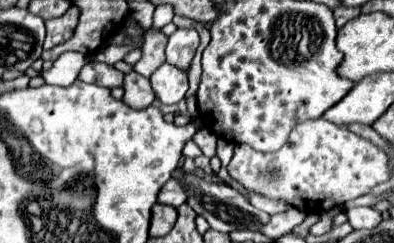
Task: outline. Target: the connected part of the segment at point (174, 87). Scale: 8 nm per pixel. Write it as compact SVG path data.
M161 64L153 76L149 78L155 98L161 104L177 104L179 100L185 98L187 92L187 74L183 70L175 70L175 66L165 66Z

